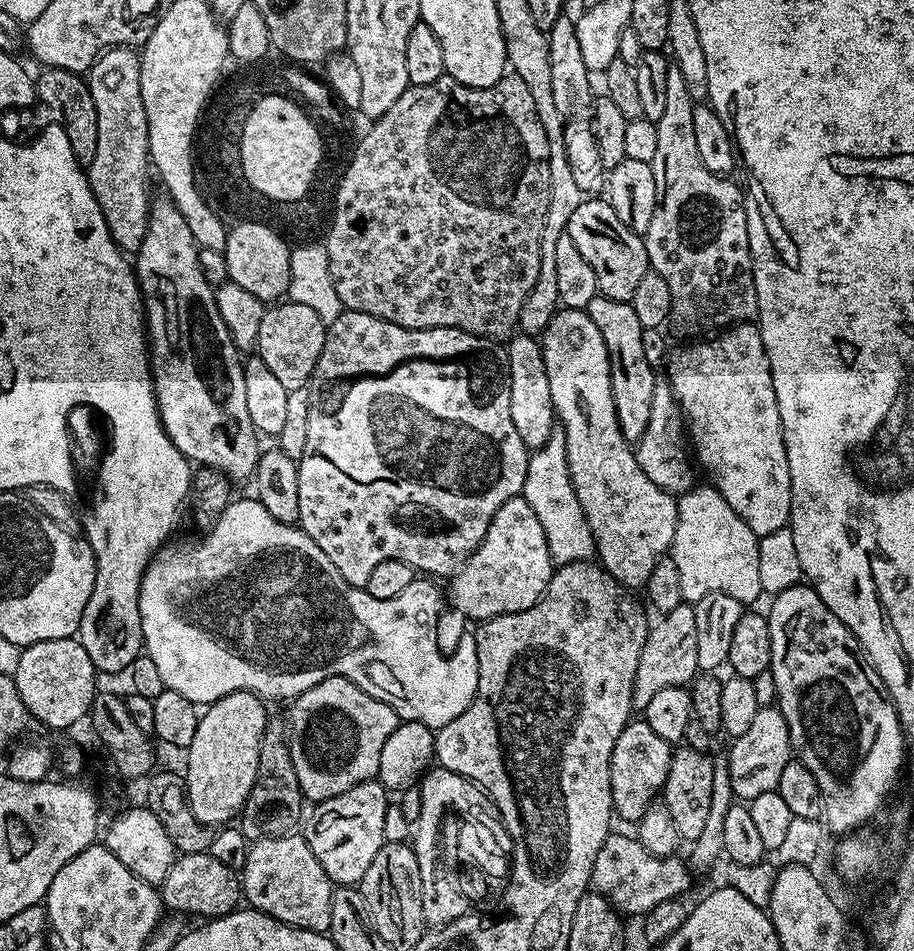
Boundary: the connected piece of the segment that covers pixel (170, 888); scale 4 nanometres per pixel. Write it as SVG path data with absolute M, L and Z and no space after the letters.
M211 851L185 852L170 866L158 891L163 907L172 914L215 918L233 911L242 900L242 880L230 866L222 866Z

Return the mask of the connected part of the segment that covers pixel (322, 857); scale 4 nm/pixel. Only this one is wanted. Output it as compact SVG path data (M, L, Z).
M373 778L338 794L329 800L321 800L312 813L307 813L302 824L304 841L314 850L314 858L322 862L322 870L336 886L356 886L370 870L374 854L386 843L384 827L390 793L379 779Z

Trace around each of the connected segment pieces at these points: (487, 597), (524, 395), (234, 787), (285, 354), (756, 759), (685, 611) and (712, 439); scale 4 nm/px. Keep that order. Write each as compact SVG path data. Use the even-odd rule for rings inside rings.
M523 495L504 502L491 519L482 544L472 552L460 571L451 577L450 607L441 612L438 622L438 646L441 652L451 654L460 637L465 635L464 616L468 620L483 622L502 614L521 612L537 604L544 597L553 571L542 524L535 517L530 504Z
M516 334L512 341L507 341L508 369L510 370L510 419L514 421L514 430L522 437L522 442L530 450L541 448L550 438L557 425L554 402L550 398L550 378L546 378L543 343L535 336Z
M235 692L229 696L207 705L203 709L198 730L194 730L194 742L186 749L188 756L188 780L186 776L186 795L188 805L198 818L200 824L209 826L224 826L228 820L237 815L244 807L246 798L254 786L254 778L258 770L258 750L260 749L260 739L264 733L264 723L268 721L269 713L264 712L265 701L255 696L253 692Z
M280 302L269 307L262 318L262 326L258 326L255 347L264 363L263 371L274 374L274 378L278 378L288 392L307 388L308 379L314 374L314 366L318 366L318 354L322 354L325 331L322 318L309 306Z
M779 707L760 708L758 714L754 714L754 722L750 722L746 734L735 737L731 743L732 749L727 749L726 755L733 797L751 802L758 798L758 794L775 792L778 778L782 778L782 770L793 755L786 718Z
M685 602L675 607L674 610L663 613L657 620L659 620L657 623L655 621L649 627L634 676L632 707L640 712L650 704L651 699L659 690L664 690L666 686L689 685L699 673L695 607Z
M752 322L741 323L729 327L711 338L704 338L699 342L688 342L684 346L685 348L676 348L673 352L671 349L667 353L666 369L668 368L668 376L666 376L666 383L672 387L672 392L676 395L677 402L680 403L680 415L684 417L686 436L690 441L691 451L694 453L694 456L694 451L696 451L697 457L695 456L695 459L698 461L698 464L698 459L700 459L701 466L708 471L708 476L712 479L709 481L719 490L722 498L726 498L726 502L730 502L730 510L734 510L734 514L738 514L738 518L742 518L742 522L746 522L746 526L750 526L750 530L754 530L757 538L766 534L774 534L774 530L785 527L789 523L788 515L792 509L792 491L790 490L790 466L786 462L786 446L784 445L784 435L782 434L782 422L778 414L778 398L774 394L770 362L764 349L760 329Z

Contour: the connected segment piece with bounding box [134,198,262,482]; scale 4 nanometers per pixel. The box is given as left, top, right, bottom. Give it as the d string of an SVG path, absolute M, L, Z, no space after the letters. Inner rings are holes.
M168 198L153 199L146 238L142 238L142 246L134 253L134 271L140 281L140 295L144 297L152 385L160 407L160 421L170 442L174 442L190 462L215 468L229 481L244 480L247 476L249 479L256 471L262 451L248 409L250 380L247 375L244 377L244 368L240 365L242 353L233 342L226 322L222 322L222 314L218 314L215 291L210 282L206 282L206 274L202 274L200 248L186 219Z

